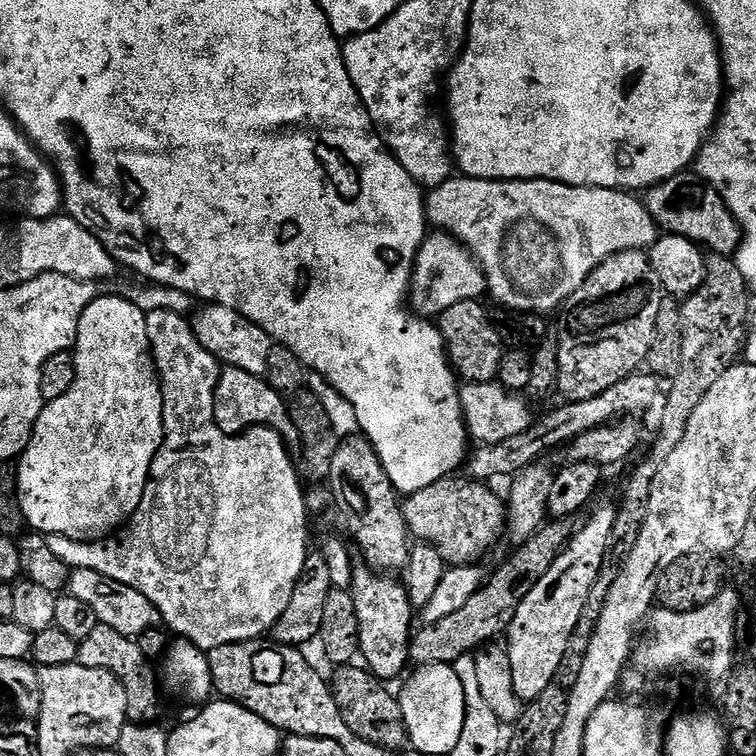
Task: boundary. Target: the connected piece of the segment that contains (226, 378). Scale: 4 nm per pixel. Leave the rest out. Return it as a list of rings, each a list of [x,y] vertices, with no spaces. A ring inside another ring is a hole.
[[[221,367],[217,388],[214,390],[214,422],[228,436],[238,436],[248,428],[273,428],[289,449],[301,447],[298,427],[288,413],[289,401],[268,384],[264,376],[255,376],[246,370]]]

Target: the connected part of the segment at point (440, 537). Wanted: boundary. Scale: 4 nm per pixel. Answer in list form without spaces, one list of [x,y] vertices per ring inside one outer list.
[[[455,475],[441,478],[425,488],[415,489],[402,500],[404,517],[409,533],[417,541],[429,544],[441,555],[448,566],[475,565],[496,544],[496,539],[506,532],[506,504],[496,492],[491,492],[487,483],[471,478],[456,480]]]

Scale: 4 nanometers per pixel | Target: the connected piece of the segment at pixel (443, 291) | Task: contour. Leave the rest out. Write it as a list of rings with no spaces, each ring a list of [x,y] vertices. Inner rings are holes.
[[[443,230],[435,231],[420,245],[420,253],[412,266],[410,300],[416,303],[415,311],[424,318],[438,318],[458,302],[480,300],[486,292],[484,272],[475,256],[456,239]]]

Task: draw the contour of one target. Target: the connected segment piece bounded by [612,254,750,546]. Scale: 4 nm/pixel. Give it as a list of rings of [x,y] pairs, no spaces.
[[[717,254],[709,255],[706,259],[706,276],[702,282],[702,286],[698,286],[698,290],[693,296],[687,297],[680,304],[680,333],[682,334],[682,362],[678,366],[678,370],[670,378],[669,386],[666,388],[666,396],[668,392],[668,401],[659,409],[660,412],[660,429],[656,432],[656,441],[652,444],[652,453],[648,458],[633,472],[632,477],[624,484],[624,493],[618,499],[618,507],[616,510],[616,521],[614,522],[614,530],[612,531],[612,544],[624,544],[630,546],[634,542],[638,542],[638,534],[642,534],[642,526],[646,522],[646,510],[650,502],[650,490],[652,489],[652,480],[658,478],[658,470],[662,470],[662,466],[670,458],[670,454],[674,454],[674,450],[678,446],[678,442],[682,442],[682,438],[686,434],[686,426],[690,426],[690,418],[694,414],[694,410],[698,410],[698,402],[702,402],[702,398],[706,398],[706,394],[710,390],[710,386],[714,382],[718,382],[718,378],[722,378],[722,374],[726,374],[726,370],[737,363],[738,357],[741,355],[744,347],[745,339],[750,331],[748,325],[748,295],[750,289],[744,283],[742,278],[742,270],[738,270],[735,259],[731,256],[719,256]]]

